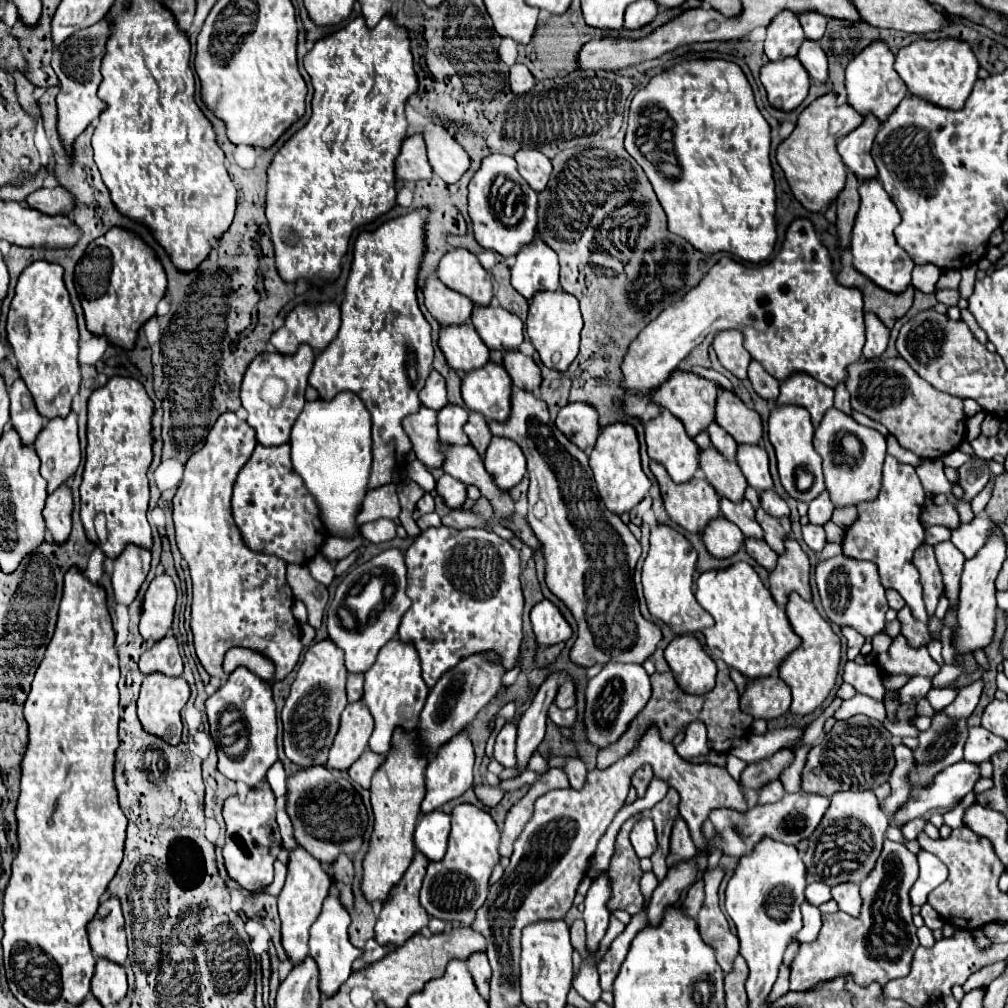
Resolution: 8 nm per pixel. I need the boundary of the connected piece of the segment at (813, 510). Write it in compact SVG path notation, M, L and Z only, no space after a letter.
M823 491L815 499L811 499L811 503L809 503L809 521L817 523L817 525L823 525L825 521L831 519L833 509L835 509L835 505L831 503L827 491Z

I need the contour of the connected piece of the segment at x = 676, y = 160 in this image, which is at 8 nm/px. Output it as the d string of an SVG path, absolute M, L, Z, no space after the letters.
M689 59L683 63L677 63L659 75L651 77L647 87L639 89L631 101L629 107L629 123L627 123L627 133L625 133L625 149L629 155L637 159L637 163L643 167L645 175L649 177L659 203L663 205L669 221L669 231L675 235L685 237L695 249L705 251L705 253L717 253L717 251L729 251L735 253L737 257L745 261L765 261L775 247L777 241L777 231L775 231L775 183L773 183L773 169L769 161L769 145L771 145L771 129L761 111L757 109L753 89L743 75L741 67L733 61L725 59Z

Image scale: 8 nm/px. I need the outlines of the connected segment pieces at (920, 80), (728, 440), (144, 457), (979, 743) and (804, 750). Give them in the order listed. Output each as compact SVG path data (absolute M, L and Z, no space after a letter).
M945 37L945 39L919 39L911 45L903 47L897 53L895 71L901 75L901 79L907 83L909 93L923 97L939 107L947 109L961 109L973 89L973 83L977 81L979 61L975 59L975 53L967 41Z
M711 423L707 431L709 431L709 437L711 437L713 447L715 447L721 455L725 455L725 459L735 461L735 451L737 451L735 439L733 439L725 429L721 429L717 423Z
M115 375L89 397L87 455L81 483L81 521L87 537L97 543L93 519L101 511L107 515L107 543L101 547L105 555L113 559L125 549L127 543L147 549L153 543L151 527L145 517L149 503L147 469L153 459L153 413L153 401L149 399L143 383L133 377Z
M969 727L969 737L965 743L965 761L971 763L981 763L981 761L989 761L989 757L1001 749L1007 749L1005 739L993 735L991 731L983 729L983 727Z
M803 745L799 749L795 749L795 753L799 753L799 757L795 757L793 765L787 769L787 773L781 773L781 781L785 785L785 791L787 793L797 793L801 791L801 771L803 771L803 765L805 765L805 757L809 753L811 745Z

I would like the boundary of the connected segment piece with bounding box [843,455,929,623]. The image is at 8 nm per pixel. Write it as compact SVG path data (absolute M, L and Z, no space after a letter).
M885 457L883 483L877 499L873 503L859 503L857 521L845 531L843 553L855 559L867 559L877 563L883 587L893 587L901 593L907 605L915 611L915 619L921 623L929 621L927 609L923 607L923 591L919 583L919 571L913 565L913 553L925 539L925 529L921 525L921 507L925 503L923 485L915 473L913 465L899 463L893 457Z

